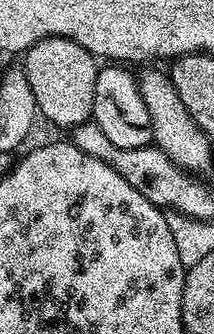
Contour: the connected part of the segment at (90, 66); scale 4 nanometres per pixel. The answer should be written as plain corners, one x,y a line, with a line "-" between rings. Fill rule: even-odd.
48,36
36,40
23,60
27,82
31,82
31,94
35,94
37,111
42,117
45,115
51,123
66,130
78,128
92,117
99,64
83,46
62,36

